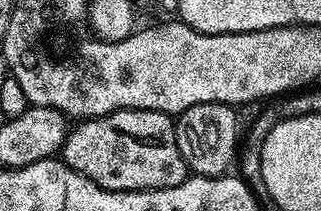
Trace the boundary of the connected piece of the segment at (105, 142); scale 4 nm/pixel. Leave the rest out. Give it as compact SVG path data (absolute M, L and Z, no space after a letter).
M113 111L107 115L97 115L94 119L83 119L71 126L62 143L60 158L76 173L88 177L96 185L109 191L151 191L168 189L180 185L188 178L188 168L180 147L176 145L175 120L163 111Z

